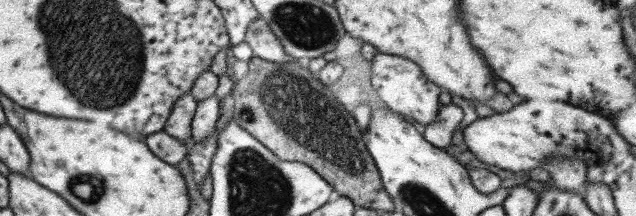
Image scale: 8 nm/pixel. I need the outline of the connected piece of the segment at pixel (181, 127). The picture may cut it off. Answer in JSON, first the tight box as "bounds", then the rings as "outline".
{"bounds":[162,92,196,147],"outline":[[[183,92],[173,106],[165,120],[162,131],[175,140],[185,142],[185,146],[191,147],[190,123],[196,109],[196,101],[190,92]]]}

